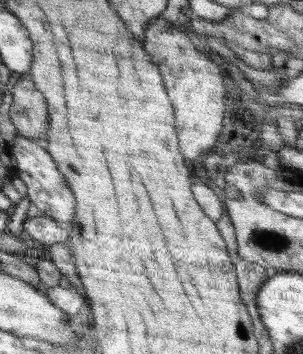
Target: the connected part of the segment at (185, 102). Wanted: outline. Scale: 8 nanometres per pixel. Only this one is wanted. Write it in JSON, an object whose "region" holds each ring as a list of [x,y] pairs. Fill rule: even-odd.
{"region":[[[166,19],[150,23],[150,37],[144,41],[146,53],[154,57],[154,65],[162,69],[166,77],[166,89],[170,89],[170,101],[174,101],[174,113],[178,113],[178,133],[182,133],[182,153],[186,159],[198,159],[210,151],[224,119],[224,83],[220,69],[212,63],[212,58],[204,57],[178,28],[166,25]]]}

